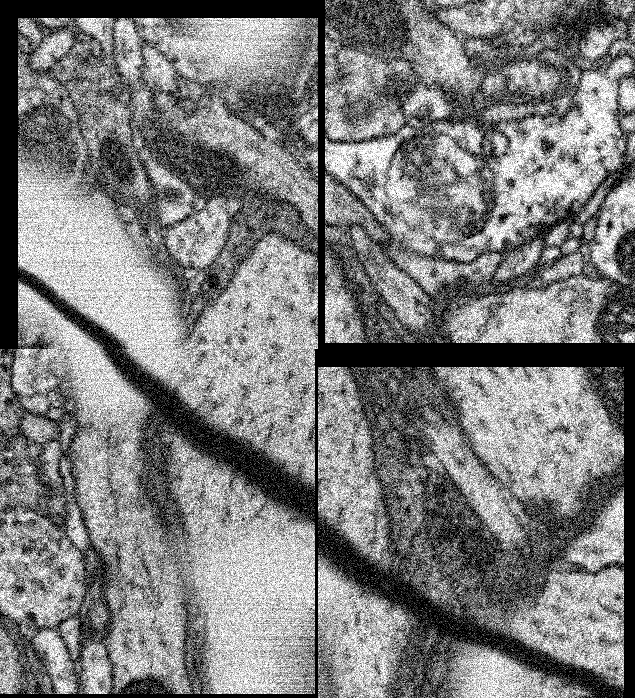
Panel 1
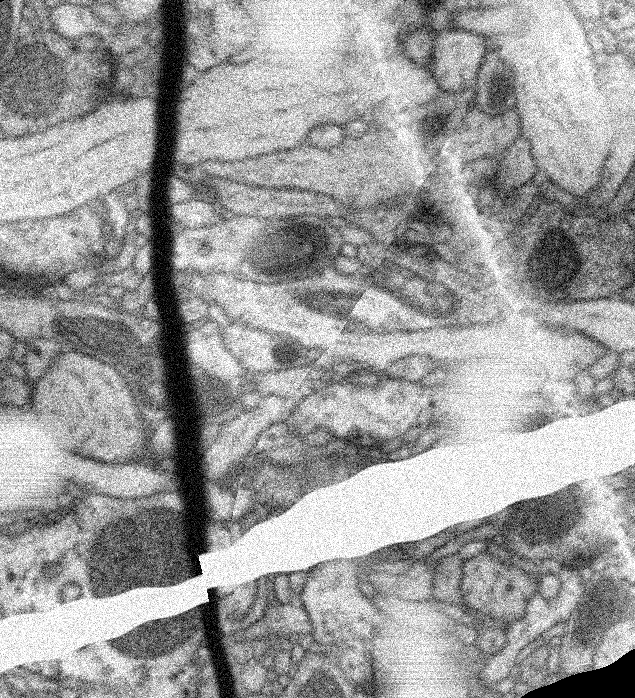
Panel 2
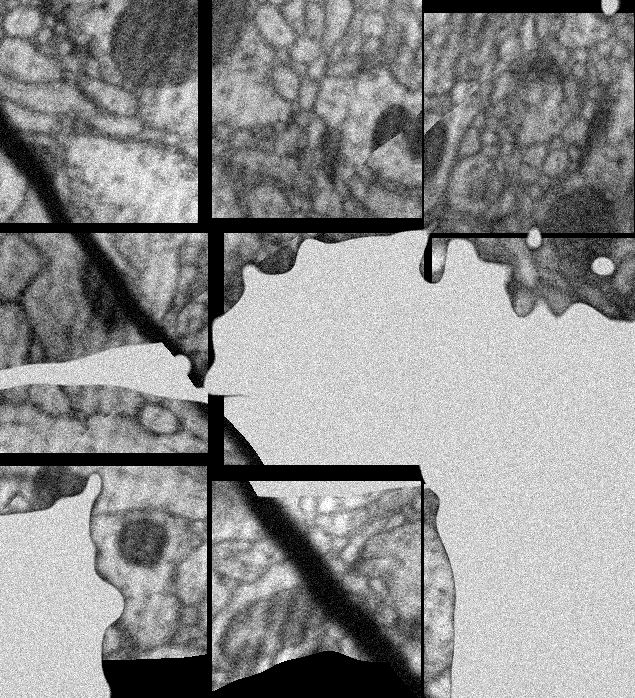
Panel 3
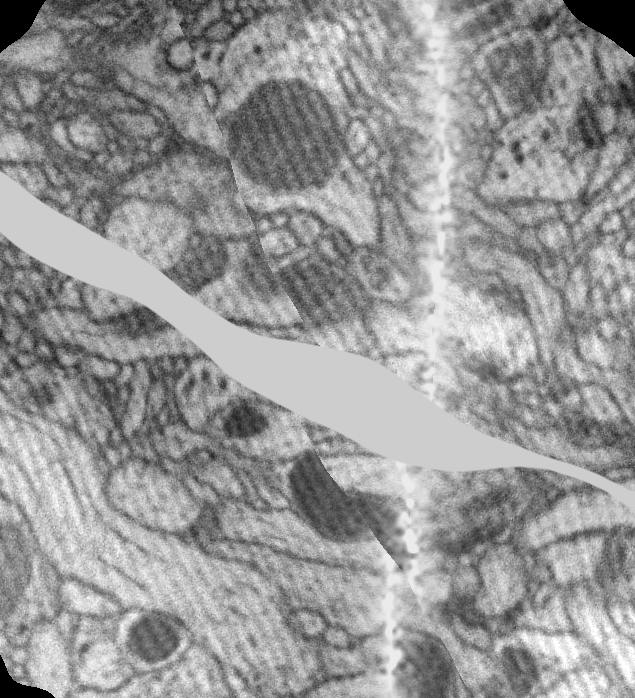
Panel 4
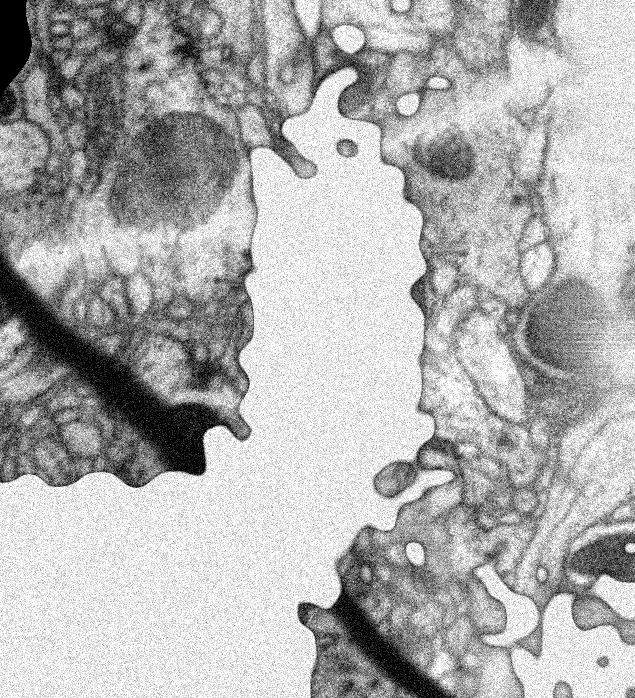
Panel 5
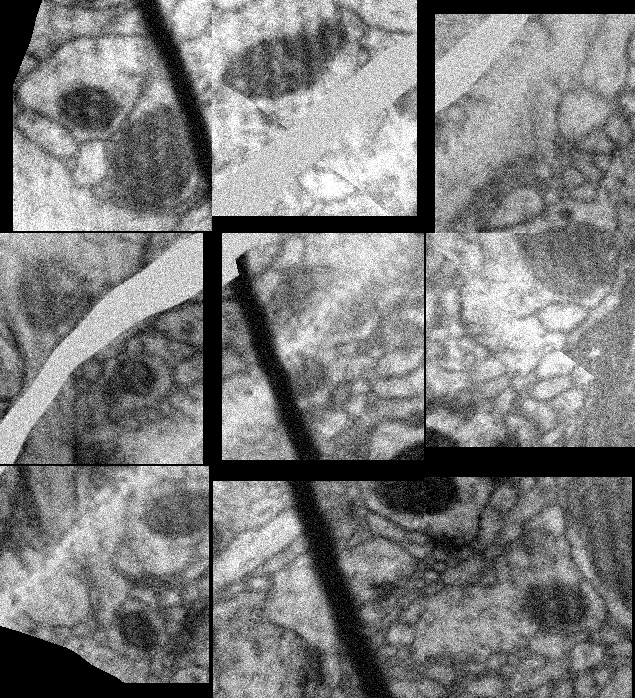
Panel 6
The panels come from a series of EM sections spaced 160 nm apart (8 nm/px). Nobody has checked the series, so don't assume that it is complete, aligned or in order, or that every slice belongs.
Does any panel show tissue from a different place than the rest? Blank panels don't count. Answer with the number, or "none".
1

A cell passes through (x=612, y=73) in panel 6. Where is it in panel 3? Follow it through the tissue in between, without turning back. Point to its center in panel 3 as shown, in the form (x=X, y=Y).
(x=16, y=59)

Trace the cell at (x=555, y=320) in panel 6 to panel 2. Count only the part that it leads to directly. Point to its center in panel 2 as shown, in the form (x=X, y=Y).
(x=415, y=585)

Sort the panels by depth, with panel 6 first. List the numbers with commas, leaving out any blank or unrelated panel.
6, 5, 3, 2, 4

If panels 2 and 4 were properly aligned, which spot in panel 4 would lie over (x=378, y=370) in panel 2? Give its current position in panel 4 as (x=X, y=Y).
(x=490, y=378)

